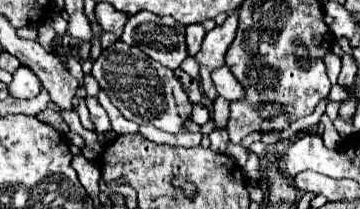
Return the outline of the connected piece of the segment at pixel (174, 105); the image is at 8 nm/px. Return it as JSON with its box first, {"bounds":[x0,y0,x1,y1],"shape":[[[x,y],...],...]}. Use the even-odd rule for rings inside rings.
{"bounds":[91,41,191,133],"shape":[[[117,41],[111,47],[103,49],[101,57],[93,63],[91,75],[109,95],[111,103],[129,121],[135,121],[139,125],[149,123],[157,129],[179,133],[183,131],[183,121],[191,117],[191,103],[173,71],[167,71],[167,67],[155,63],[153,59],[147,59],[147,55],[143,55],[137,47],[129,47],[123,41]]]}

